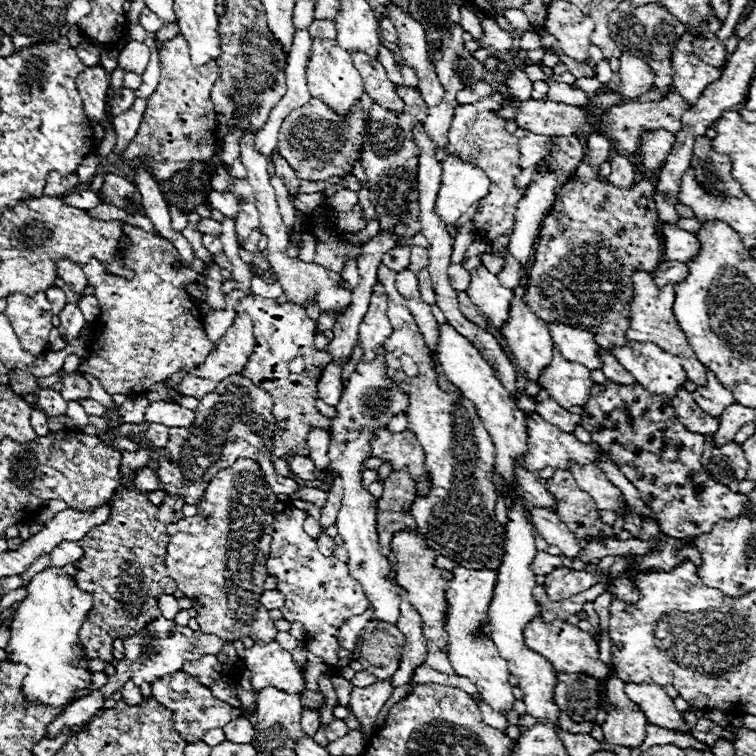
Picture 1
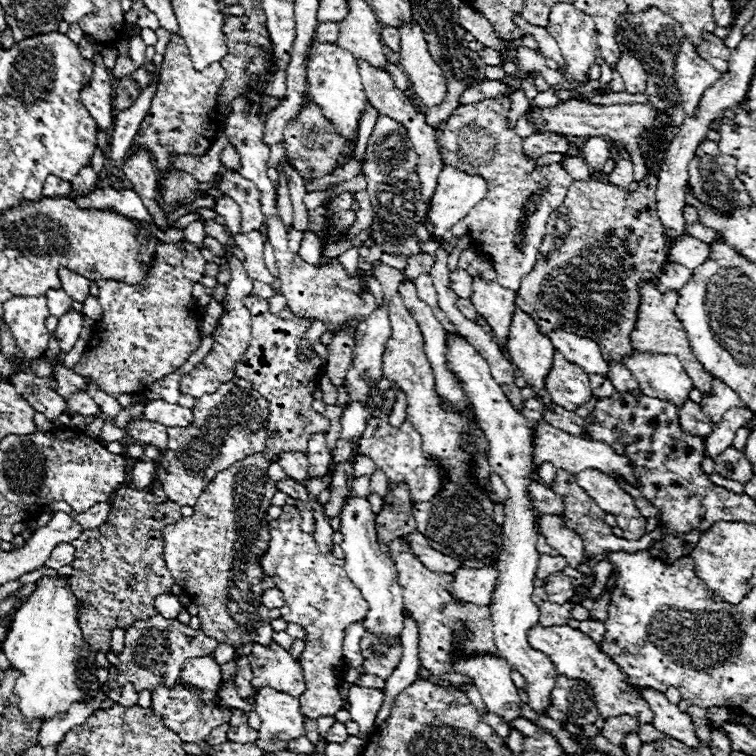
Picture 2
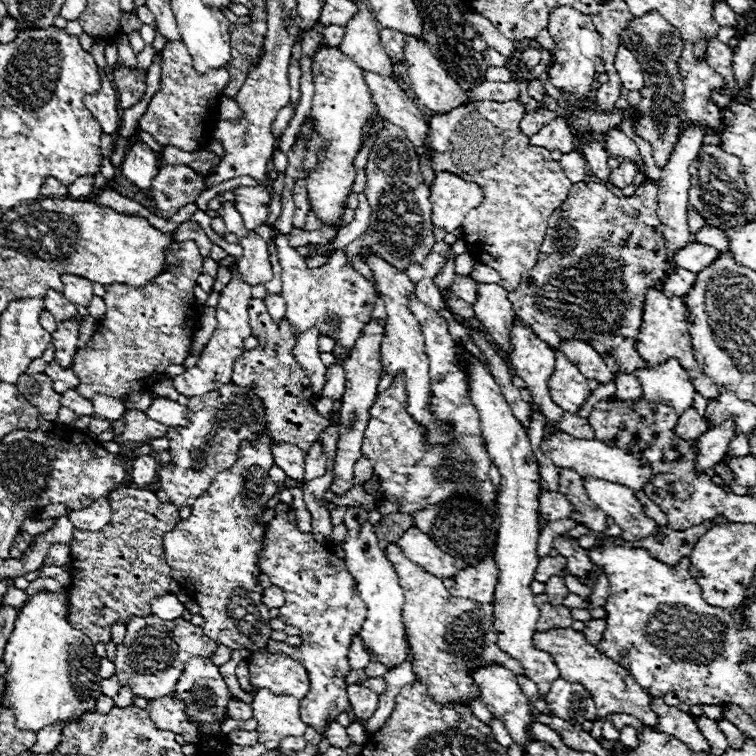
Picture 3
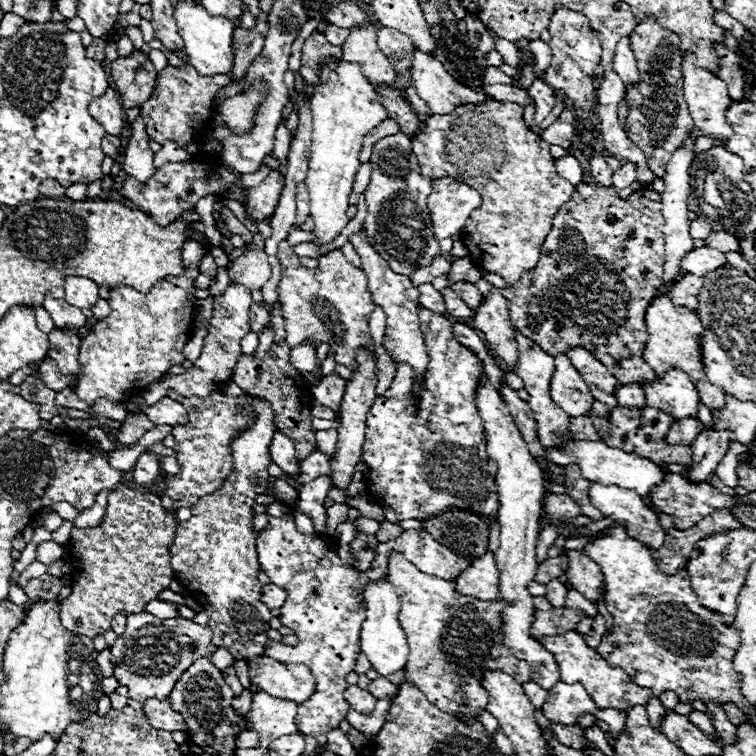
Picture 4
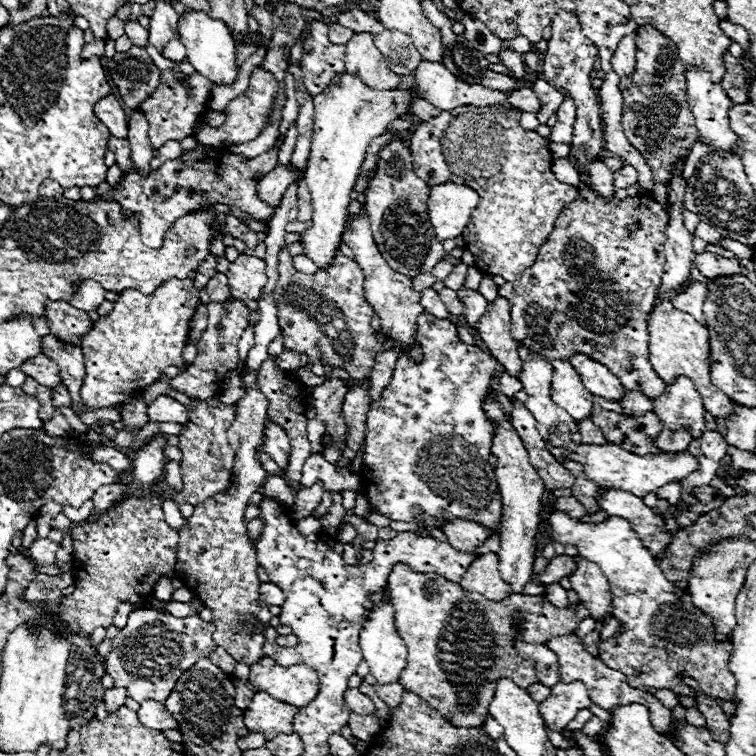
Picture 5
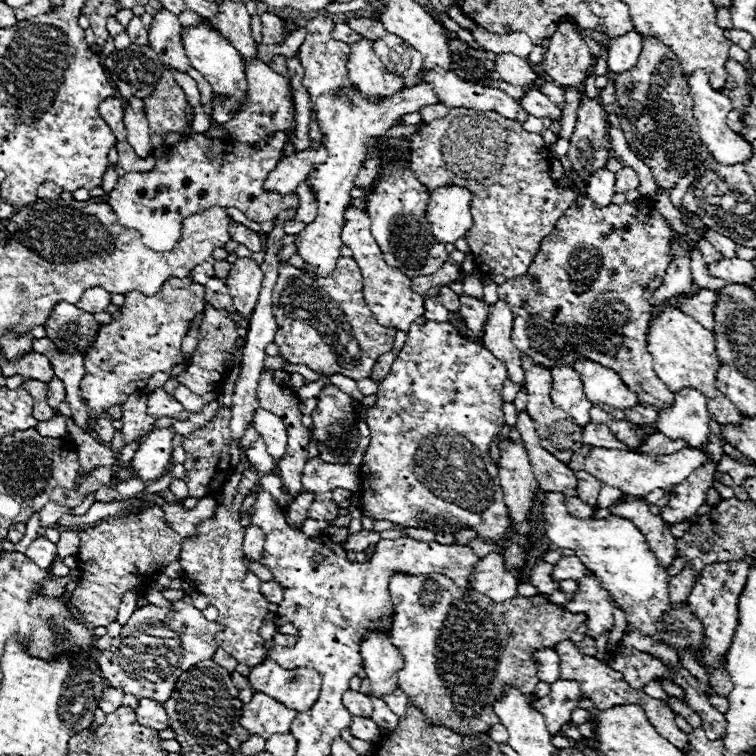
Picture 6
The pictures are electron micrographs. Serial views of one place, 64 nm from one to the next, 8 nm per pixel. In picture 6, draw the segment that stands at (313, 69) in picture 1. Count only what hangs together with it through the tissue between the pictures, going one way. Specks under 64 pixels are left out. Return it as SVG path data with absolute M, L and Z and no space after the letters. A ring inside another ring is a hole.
M418 84L414 88L404 88L394 98L370 98L362 96L358 88L348 88L346 92L336 92L334 96L320 96L314 104L316 118L322 130L322 144L328 150L328 158L324 164L312 166L306 184L312 188L316 198L318 216L312 224L308 224L302 232L296 234L298 256L306 260L312 268L316 268L318 276L328 276L340 258L340 232L344 226L344 212L350 206L350 190L354 188L356 174L366 160L366 142L384 134L394 122L410 112L420 110L426 104L436 104L438 98L430 86Z

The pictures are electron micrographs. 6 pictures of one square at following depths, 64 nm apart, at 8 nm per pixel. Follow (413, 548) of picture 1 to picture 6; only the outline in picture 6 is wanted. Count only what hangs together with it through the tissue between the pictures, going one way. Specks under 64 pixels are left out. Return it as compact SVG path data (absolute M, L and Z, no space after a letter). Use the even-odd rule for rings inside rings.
M394 574L388 588L394 606L390 634L392 642L400 648L400 652L404 652L404 668L398 674L400 688L420 706L430 722L440 722L458 734L488 732L492 724L500 722L492 710L492 702L500 696L504 684L516 686L534 700L532 690L540 680L536 676L538 670L532 660L532 652L570 638L570 634L586 620L586 614L572 614L560 606L552 606L552 602L548 602L542 594L530 598L516 596L496 604L472 588L460 590L460 586L442 574Z

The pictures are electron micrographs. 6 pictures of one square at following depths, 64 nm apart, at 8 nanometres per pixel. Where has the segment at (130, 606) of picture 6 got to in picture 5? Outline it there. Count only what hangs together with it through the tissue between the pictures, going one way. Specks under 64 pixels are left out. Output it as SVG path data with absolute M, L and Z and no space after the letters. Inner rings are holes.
M120 604L120 608L116 610L116 614L114 614L114 626L118 628L118 630L122 630L124 626L126 626L126 620L128 620L128 614L132 612L132 608L130 608L130 604Z

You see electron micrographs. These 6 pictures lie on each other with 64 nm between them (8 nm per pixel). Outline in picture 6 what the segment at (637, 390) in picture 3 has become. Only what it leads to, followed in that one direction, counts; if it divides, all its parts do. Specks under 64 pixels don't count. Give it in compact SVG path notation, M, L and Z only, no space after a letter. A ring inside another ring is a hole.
M636 404L626 412L626 420L634 422L634 424L648 424L648 432L656 432L656 428L652 426L658 420L658 410L654 406L644 406L644 404Z

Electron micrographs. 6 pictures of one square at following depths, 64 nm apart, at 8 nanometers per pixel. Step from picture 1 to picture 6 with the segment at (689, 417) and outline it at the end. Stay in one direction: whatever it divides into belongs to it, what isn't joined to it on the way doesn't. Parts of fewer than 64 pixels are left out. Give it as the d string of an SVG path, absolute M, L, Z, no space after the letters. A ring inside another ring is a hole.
M656 432L656 434L652 434L642 446L640 446L640 454L660 454L660 456L664 456L664 454L674 454L674 452L678 452L678 450L682 450L682 448L686 448L688 446L688 442L672 442L668 436L664 436L664 434L660 434L660 432Z

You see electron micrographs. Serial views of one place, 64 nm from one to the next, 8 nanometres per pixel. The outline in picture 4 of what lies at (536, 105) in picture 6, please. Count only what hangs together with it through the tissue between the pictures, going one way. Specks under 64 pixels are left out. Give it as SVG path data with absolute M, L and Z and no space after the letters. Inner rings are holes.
M482 84L482 90L494 98L494 100L500 100L500 102L516 102L520 106L526 106L532 102L532 98L528 96L526 90L520 90L518 86L512 86L512 84Z

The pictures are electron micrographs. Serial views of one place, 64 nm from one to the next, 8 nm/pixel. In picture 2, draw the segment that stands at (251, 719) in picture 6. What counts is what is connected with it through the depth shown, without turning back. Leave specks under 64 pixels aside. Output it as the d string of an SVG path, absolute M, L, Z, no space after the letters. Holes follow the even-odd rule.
M264 688L254 694L254 710L260 718L260 728L258 728L258 740L256 746L260 746L264 752L284 752L288 750L288 742L304 736L304 716L300 714L300 702L296 696L280 694L272 688Z

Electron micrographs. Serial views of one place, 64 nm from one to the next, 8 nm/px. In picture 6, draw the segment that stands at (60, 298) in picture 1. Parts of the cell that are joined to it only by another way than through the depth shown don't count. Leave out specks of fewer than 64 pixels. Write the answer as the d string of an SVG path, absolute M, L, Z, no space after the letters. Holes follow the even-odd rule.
M60 302L52 308L48 322L44 324L46 336L56 344L58 350L72 354L84 354L88 342L96 338L100 324L94 320L92 314L76 308L74 304Z

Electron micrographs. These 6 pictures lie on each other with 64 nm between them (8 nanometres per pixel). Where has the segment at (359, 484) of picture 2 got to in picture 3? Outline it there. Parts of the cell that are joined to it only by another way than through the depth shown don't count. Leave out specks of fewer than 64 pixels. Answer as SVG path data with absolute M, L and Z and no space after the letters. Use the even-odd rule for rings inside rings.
M360 484L360 486L354 486L352 490L348 490L348 494L344 494L344 496L334 496L330 490L325 492L324 501L327 502L336 502L338 506L356 506L356 504L362 504L364 508L374 508L374 504L376 504L376 500L374 500L374 496L370 496L366 490L364 490L364 486Z

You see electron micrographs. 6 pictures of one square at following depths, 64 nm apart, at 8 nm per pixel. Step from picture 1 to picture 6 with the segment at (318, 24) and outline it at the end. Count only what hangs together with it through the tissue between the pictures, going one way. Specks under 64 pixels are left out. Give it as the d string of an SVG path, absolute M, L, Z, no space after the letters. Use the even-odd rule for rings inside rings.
M338 22L338 24L334 24L334 30L332 30L332 38L336 38L338 42L346 42L346 44L352 44L352 42L356 42L356 40L360 40L362 36L360 34L356 34L348 24L342 24L342 22Z

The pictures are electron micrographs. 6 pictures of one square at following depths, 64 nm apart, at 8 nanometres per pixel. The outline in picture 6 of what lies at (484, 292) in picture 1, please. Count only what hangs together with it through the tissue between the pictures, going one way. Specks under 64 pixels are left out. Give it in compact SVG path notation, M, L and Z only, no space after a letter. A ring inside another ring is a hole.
M498 300L496 304L492 304L488 322L484 326L482 344L496 358L500 358L500 362L506 364L508 378L512 382L524 386L524 368L520 362L520 352L516 350L516 346L512 344L512 338L510 338L512 322L514 322L512 310L508 308L508 304L504 300Z

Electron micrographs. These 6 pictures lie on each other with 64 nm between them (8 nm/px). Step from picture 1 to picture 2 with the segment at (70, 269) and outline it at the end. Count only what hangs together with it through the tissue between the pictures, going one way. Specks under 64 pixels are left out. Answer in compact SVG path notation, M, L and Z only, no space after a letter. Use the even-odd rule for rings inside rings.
M60 268L58 270L58 274L60 274L60 280L62 280L62 288L64 288L64 292L72 298L72 300L76 300L76 302L84 302L86 300L86 296L90 294L88 290L90 290L90 280L88 278L84 278L82 274L76 274L74 270L68 270L68 268Z

